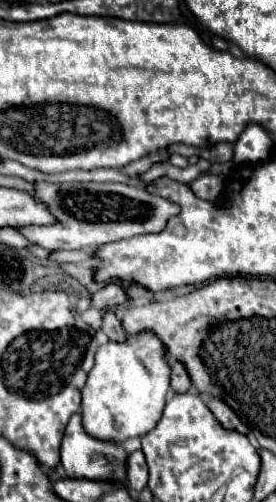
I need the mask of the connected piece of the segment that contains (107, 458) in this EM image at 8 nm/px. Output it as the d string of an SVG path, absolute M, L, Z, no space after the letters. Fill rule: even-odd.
M73 414L65 428L63 444L61 444L61 464L69 478L89 478L89 480L111 480L111 482L125 482L125 460L127 452L121 446L111 442L101 442L91 436L81 426L81 416Z

